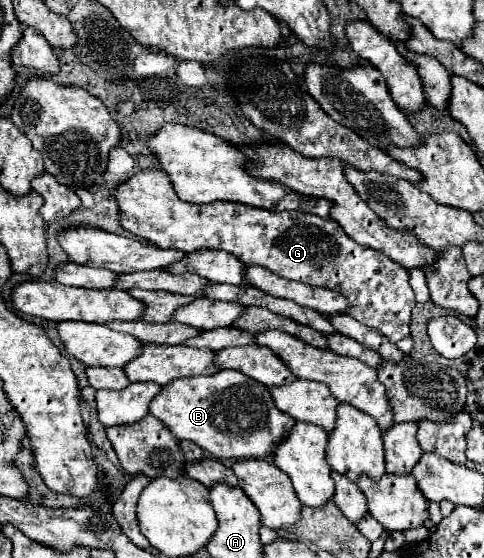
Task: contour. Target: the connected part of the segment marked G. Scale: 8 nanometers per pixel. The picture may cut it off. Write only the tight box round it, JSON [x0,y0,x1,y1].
[110,169,414,343]

